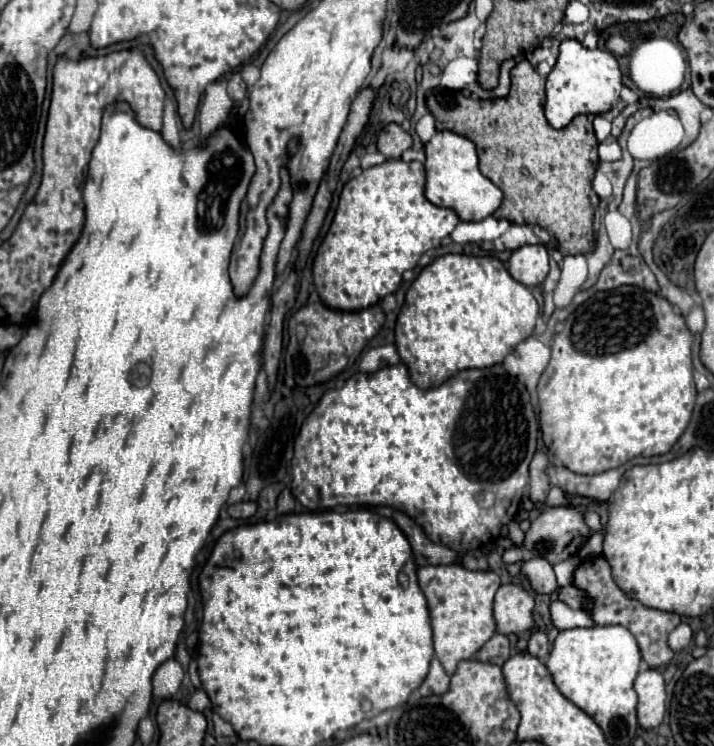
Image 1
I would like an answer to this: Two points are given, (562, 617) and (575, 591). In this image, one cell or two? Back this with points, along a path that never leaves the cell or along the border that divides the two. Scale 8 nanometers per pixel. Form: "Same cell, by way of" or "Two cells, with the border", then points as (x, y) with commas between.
Two cells, with the border (559, 600), (567, 604), (569, 608), (574, 608), (575, 610), (586, 609)

